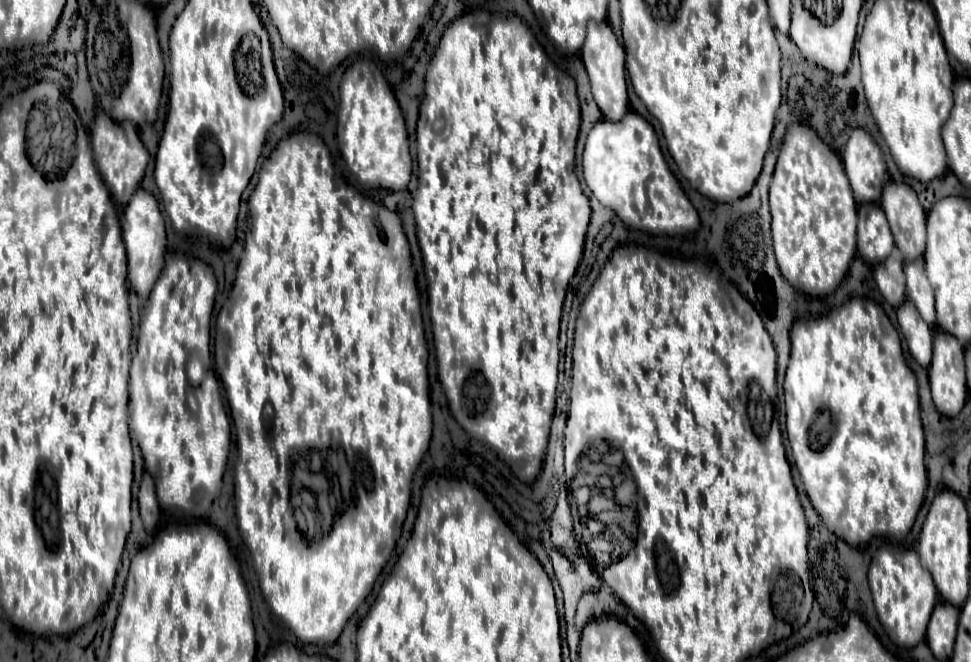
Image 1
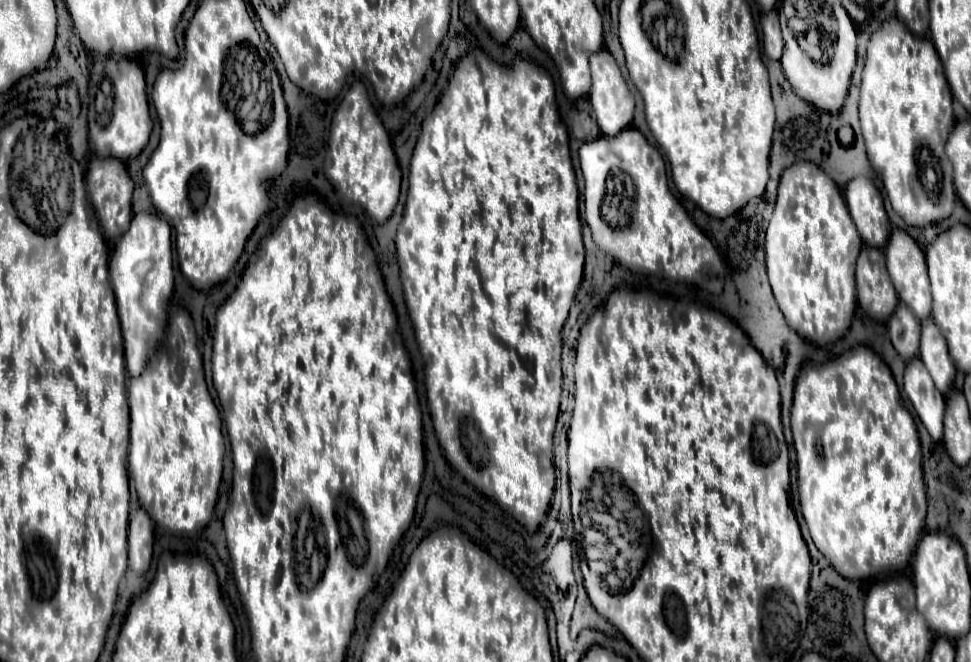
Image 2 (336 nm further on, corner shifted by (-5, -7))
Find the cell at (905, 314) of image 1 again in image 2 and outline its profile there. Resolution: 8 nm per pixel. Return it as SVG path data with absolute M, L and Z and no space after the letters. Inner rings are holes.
M918 356L916 360L912 360L912 364L906 366L904 390L912 400L914 410L918 412L930 436L936 442L942 440L942 416L944 416L946 400L944 396L940 396L940 392L936 392L936 386L932 384L932 376L928 376L928 370L924 368L924 362Z

